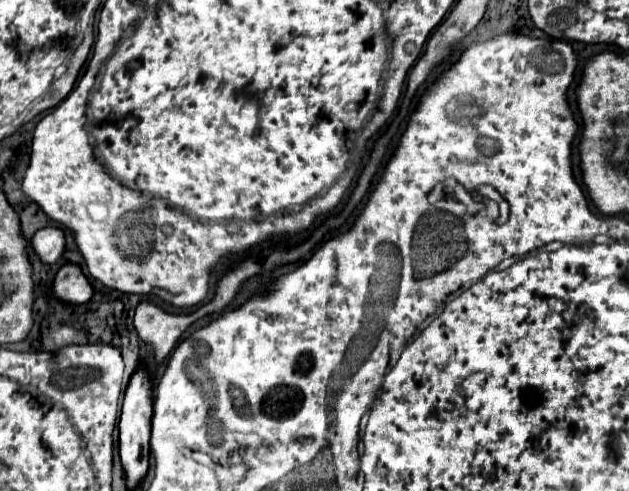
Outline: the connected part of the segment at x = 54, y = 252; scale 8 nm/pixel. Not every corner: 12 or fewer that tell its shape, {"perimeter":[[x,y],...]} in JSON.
{"perimeter":[[42,228],[30,240],[38,258],[54,264],[66,246],[60,228]]}

